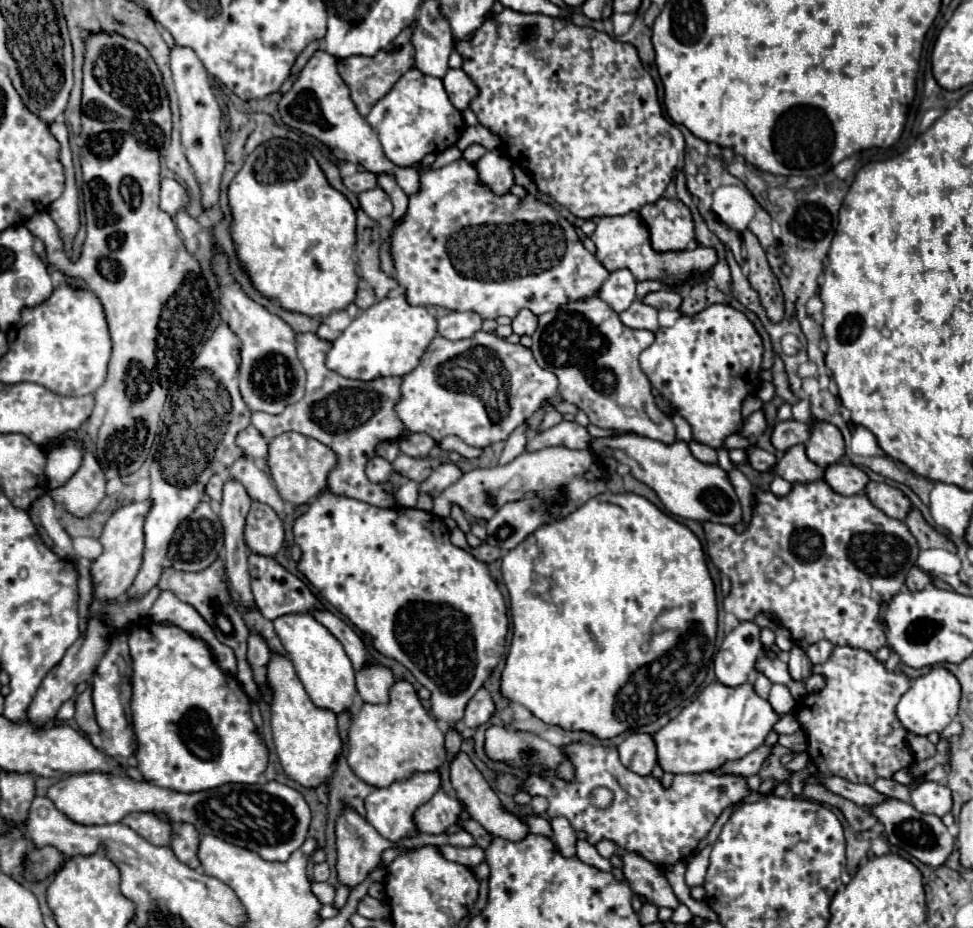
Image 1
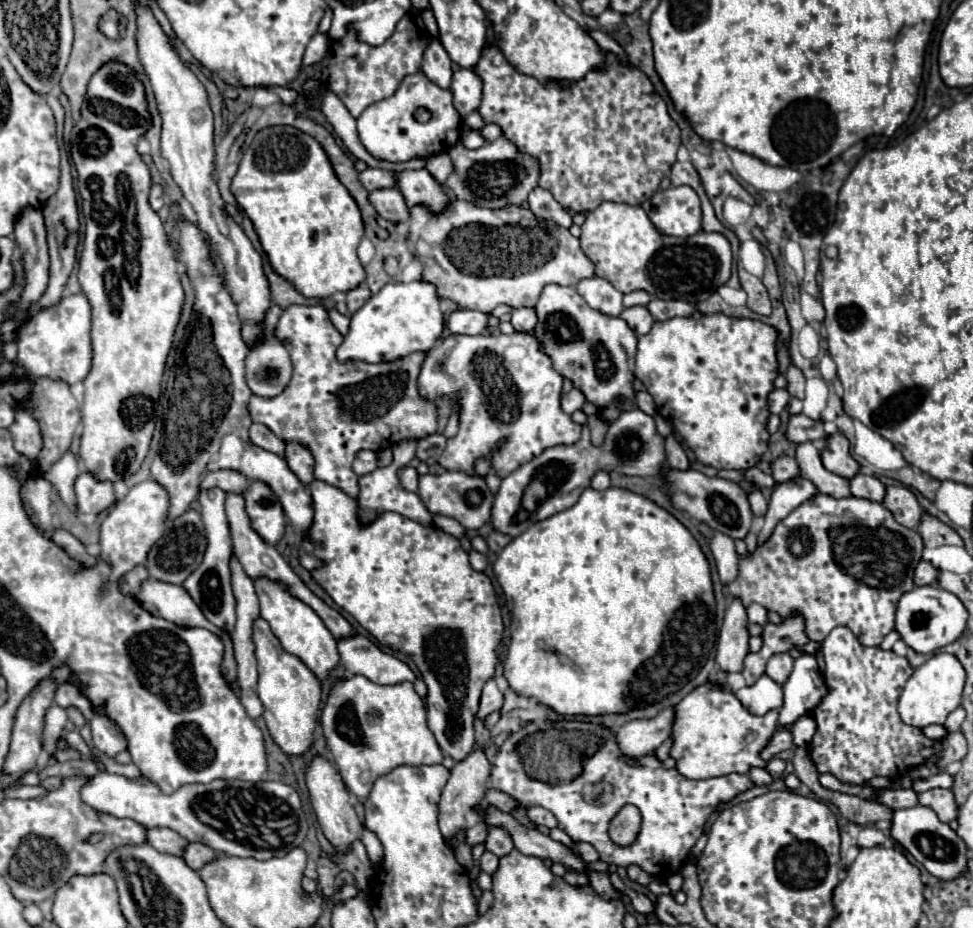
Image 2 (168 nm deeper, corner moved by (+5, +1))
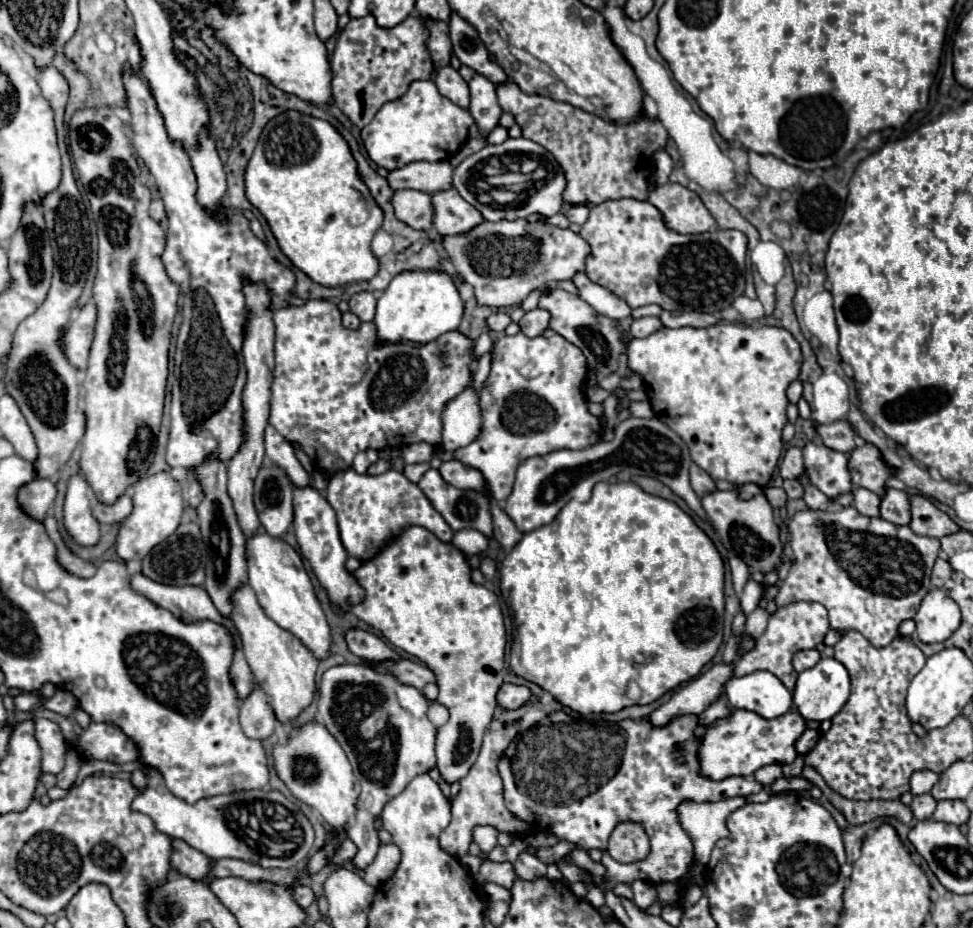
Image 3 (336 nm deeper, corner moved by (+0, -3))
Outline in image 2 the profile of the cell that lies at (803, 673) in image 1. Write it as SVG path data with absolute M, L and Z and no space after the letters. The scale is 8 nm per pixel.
M803 654L795 658L793 672L789 680L783 684L785 704L779 712L779 724L789 726L795 718L809 714L827 692L825 682L817 676L817 658L811 654Z

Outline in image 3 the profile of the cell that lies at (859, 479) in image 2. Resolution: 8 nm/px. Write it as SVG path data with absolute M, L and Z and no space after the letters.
M888 488L882 496L880 506L882 518L896 524L896 526L908 526L910 524L910 496L906 492Z

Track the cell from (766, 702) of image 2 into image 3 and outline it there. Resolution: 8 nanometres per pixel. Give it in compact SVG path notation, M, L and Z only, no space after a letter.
M768 672L732 676L726 682L726 696L734 708L744 708L764 718L778 718L794 704L792 692Z

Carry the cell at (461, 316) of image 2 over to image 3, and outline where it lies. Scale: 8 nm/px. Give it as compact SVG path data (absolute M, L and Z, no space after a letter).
M494 312L494 314L486 320L486 324L488 324L490 330L504 330L510 322L512 322L512 318L510 318L508 314L504 314L504 312Z

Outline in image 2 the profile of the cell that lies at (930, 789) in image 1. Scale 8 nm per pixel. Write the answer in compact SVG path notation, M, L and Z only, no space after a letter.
M931 788L927 792L921 792L919 804L935 810L935 814L939 816L941 822L951 822L957 816L957 806L955 806L953 794L951 794L951 790L945 790L945 788Z

